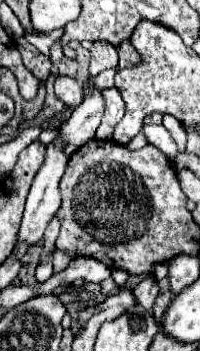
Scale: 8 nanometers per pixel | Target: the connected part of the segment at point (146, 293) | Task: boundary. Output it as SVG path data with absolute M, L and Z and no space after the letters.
M151 271L151 273L135 287L135 295L137 295L139 303L141 303L145 309L151 309L151 307L153 307L155 297L159 295L159 285L157 285L157 279L155 279L155 271Z

